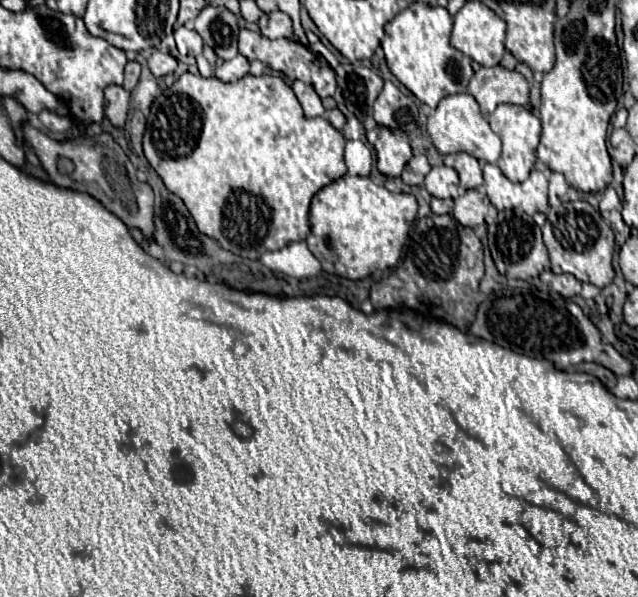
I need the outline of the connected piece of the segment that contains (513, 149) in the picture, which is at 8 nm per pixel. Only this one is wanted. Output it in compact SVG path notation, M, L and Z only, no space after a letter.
M499 105L489 117L487 117L491 129L501 137L503 141L503 153L501 153L501 161L499 161L499 167L503 171L503 175L509 179L509 181L525 181L529 177L529 171L533 169L535 165L535 151L537 151L537 145L539 145L539 135L541 135L541 121L531 113L527 111L525 107L519 107L519 105Z

